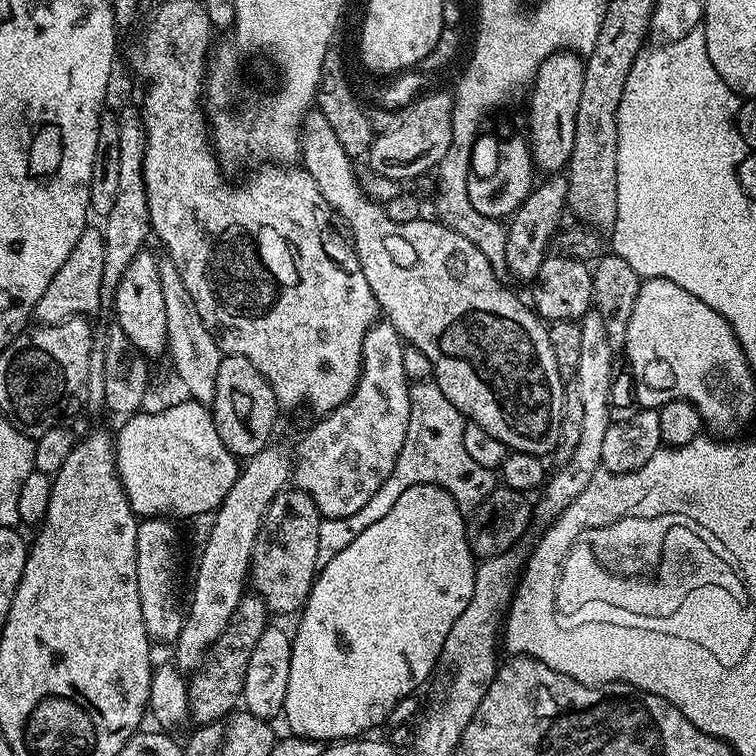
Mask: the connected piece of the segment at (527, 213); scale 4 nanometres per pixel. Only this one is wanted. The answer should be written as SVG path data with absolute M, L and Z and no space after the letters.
M548 174L544 181L533 187L532 193L516 207L506 227L506 258L504 268L520 280L535 281L538 266L542 266L546 253L561 227L560 219L566 216L568 206L568 177L564 174Z

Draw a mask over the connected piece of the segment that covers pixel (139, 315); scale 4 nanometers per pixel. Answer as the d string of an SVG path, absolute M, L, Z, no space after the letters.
M151 251L139 252L126 266L126 274L118 282L118 290L114 301L116 308L115 327L121 328L134 342L139 352L145 357L164 356L168 346L168 335L166 334L166 305L162 299L162 278L160 277L160 260L152 257Z

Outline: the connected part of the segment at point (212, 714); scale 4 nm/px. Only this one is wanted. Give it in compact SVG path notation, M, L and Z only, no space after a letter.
M246 594L240 599L232 615L232 621L212 643L208 655L204 657L199 668L191 673L188 680L188 714L193 725L215 724L237 711L244 694L250 654L254 654L254 646L258 638L262 638L262 630L269 627L268 619L270 613L262 597Z

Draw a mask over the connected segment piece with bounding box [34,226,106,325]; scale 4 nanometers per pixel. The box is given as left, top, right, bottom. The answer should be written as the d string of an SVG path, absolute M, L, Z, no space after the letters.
M85 227L78 242L74 242L74 250L70 250L70 258L62 262L58 274L50 278L50 286L46 286L42 298L38 298L34 316L41 325L61 324L75 316L88 318L91 317L91 312L101 311L102 270L106 262L106 246L103 231L99 227L92 227Z

